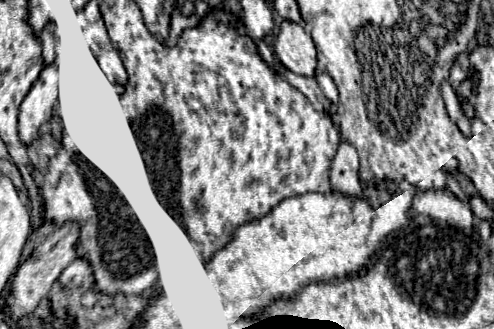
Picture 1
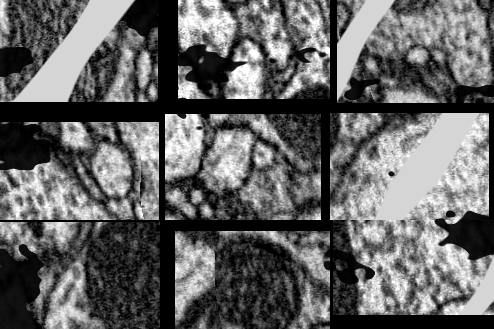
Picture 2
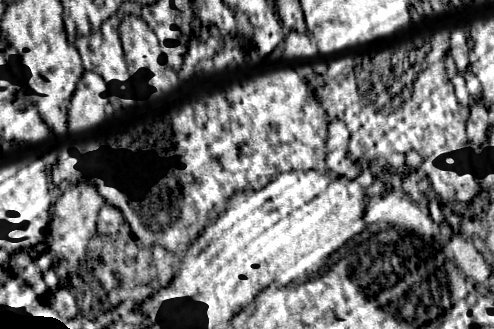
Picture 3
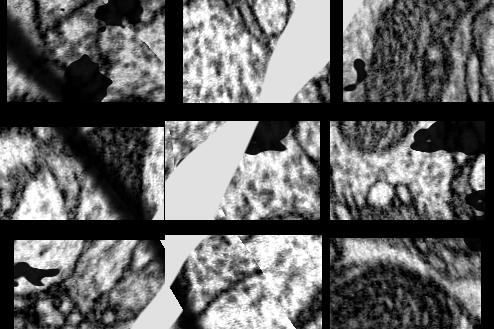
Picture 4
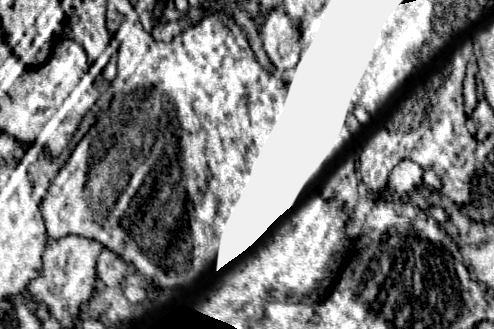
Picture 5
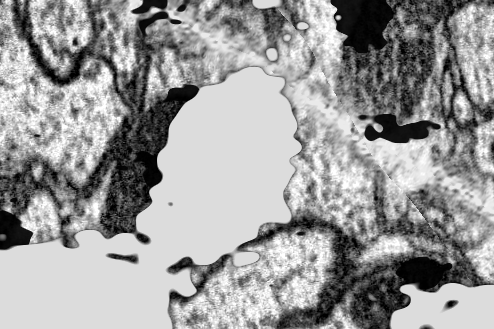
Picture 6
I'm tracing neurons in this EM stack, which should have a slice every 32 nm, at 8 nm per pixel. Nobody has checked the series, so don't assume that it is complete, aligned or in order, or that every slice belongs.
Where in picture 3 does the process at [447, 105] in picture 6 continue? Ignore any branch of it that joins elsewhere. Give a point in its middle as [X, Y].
[459, 40]

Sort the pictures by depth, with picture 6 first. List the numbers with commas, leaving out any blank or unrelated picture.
6, 5, 4, 2, 3, 1

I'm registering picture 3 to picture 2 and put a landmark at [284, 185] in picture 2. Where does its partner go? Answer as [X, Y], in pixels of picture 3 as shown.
[123, 257]

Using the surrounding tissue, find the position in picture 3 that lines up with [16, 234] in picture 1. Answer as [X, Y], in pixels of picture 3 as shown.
[40, 181]

